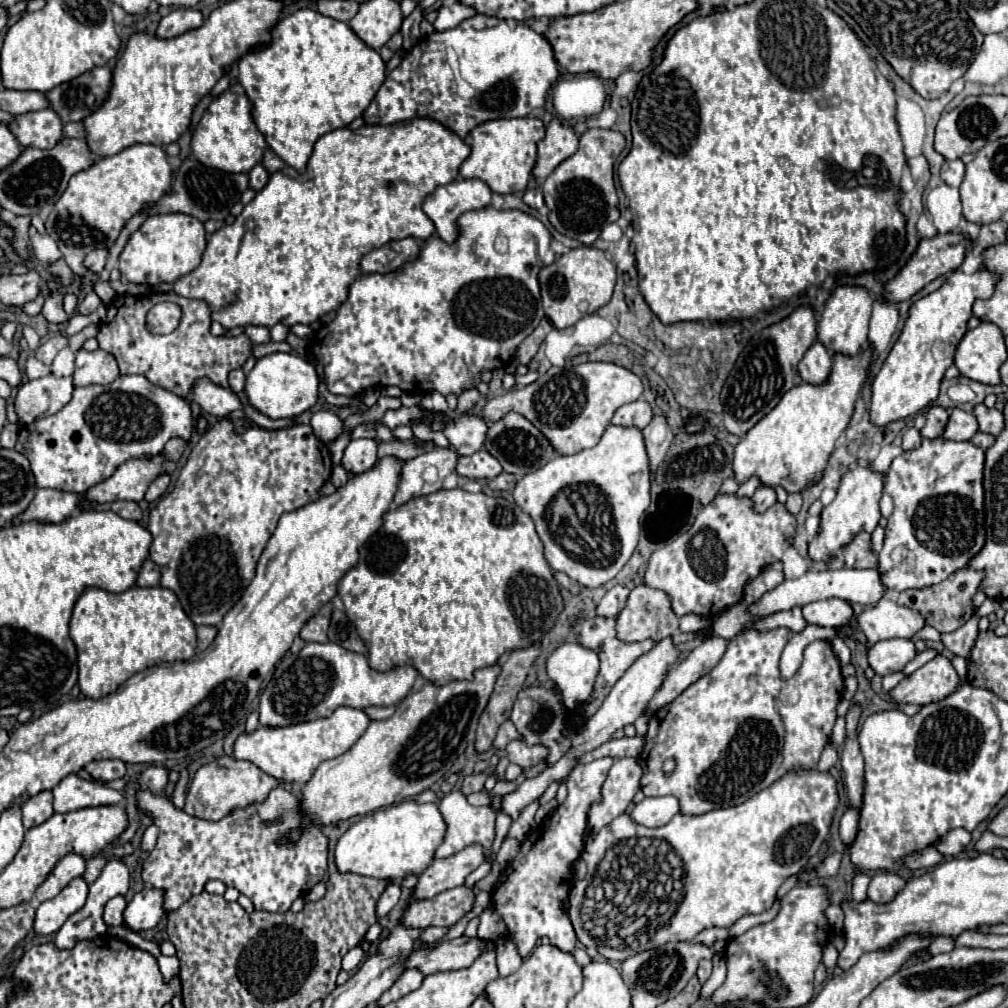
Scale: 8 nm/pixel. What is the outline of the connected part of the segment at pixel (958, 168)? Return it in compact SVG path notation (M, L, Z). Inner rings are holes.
M947 160L941 168L941 178L949 186L959 186L965 176L965 164L961 160Z

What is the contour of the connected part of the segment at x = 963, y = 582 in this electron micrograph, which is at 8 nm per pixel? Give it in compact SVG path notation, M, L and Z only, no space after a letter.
M963 568L953 572L949 578L945 578L943 582L929 586L929 588L921 588L921 590L903 590L897 598L899 606L907 606L911 610L919 610L919 614L923 614L923 620L927 622L927 626L933 626L939 632L953 632L959 626L963 626L971 616L973 616L973 594L977 592L979 584L983 580L983 572L971 570L971 568Z

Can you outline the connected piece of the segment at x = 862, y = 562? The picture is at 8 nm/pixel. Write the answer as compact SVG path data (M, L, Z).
M857 534L847 546L843 546L845 566L847 568L875 568L877 558L871 552L871 540L869 534Z

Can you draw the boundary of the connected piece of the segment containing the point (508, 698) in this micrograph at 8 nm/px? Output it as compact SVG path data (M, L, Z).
M535 642L523 650L511 650L509 656L505 656L495 690L479 720L477 740L475 740L477 752L485 752L491 748L497 728L509 718L517 692L521 690L521 686L527 678L527 672L531 670L535 658L539 656L539 648L541 648L541 644Z

